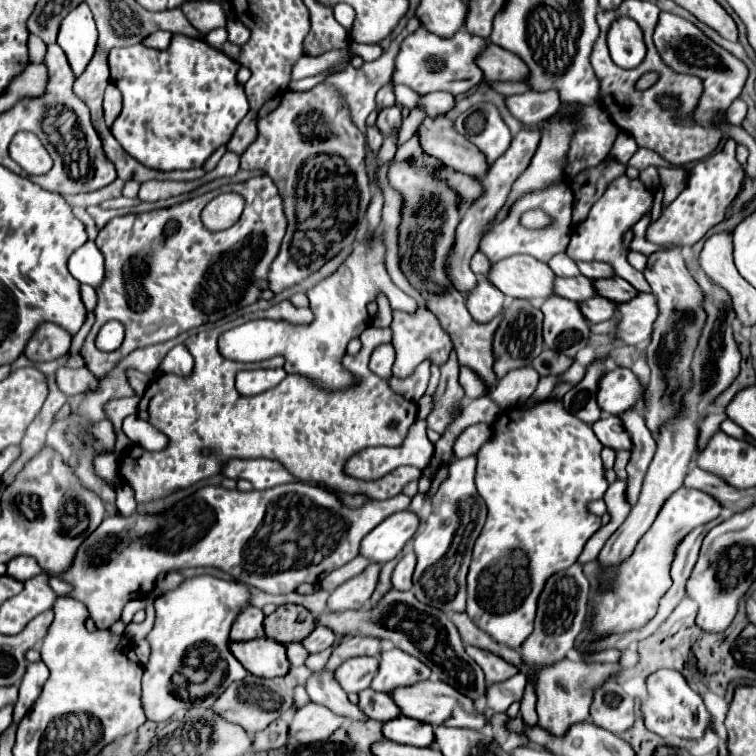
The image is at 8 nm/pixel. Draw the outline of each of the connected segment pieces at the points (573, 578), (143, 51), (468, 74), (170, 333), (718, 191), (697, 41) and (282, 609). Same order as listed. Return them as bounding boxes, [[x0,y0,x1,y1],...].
[[518,562,588,666],[108,34,248,172],[392,28,490,94],[80,176,286,378],[646,138,744,246],[654,12,748,128],[264,604,318,644]]

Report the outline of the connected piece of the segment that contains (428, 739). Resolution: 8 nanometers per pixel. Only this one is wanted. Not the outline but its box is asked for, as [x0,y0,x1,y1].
[384,716,434,746]

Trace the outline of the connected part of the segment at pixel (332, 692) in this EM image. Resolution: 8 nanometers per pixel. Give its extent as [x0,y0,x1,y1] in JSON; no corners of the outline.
[306,672,370,722]

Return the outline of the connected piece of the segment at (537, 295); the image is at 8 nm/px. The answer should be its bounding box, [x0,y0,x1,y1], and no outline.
[488,256,554,302]

